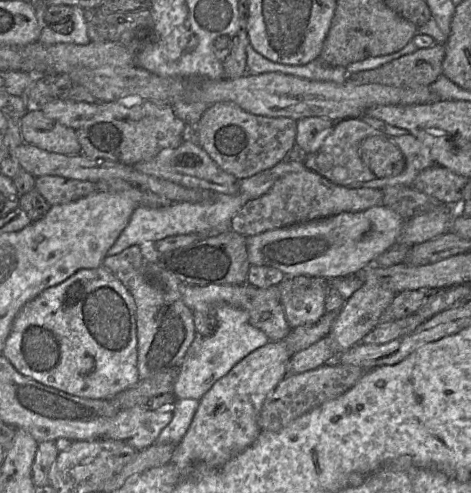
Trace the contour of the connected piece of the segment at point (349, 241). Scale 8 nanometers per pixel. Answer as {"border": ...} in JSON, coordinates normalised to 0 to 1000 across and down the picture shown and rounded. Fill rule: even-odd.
{"border":[[[807,416],[766,430],[726,430],[677,446],[565,469],[522,489],[531,538],[597,550],[605,562],[705,568],[771,552],[794,525],[841,497],[862,442]]]}

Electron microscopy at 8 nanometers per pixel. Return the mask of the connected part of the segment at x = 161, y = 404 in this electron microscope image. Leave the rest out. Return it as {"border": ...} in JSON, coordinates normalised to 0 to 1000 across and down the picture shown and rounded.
{"border":[[[363,785],[359,793],[327,803],[316,815],[316,830],[257,832],[227,854],[217,890],[259,895],[293,915],[323,903],[361,860],[372,811]]]}

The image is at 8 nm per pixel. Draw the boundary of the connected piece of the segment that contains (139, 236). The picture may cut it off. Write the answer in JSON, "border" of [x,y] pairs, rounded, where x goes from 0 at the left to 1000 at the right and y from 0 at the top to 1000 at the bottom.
{"border":[[[607,318],[571,345],[507,365],[510,385],[501,396],[454,394],[427,412],[367,412],[357,420],[338,422],[297,416],[280,432],[272,456],[242,497],[229,507],[227,519],[253,515],[282,497],[297,501],[306,495],[327,495],[327,491],[361,479],[423,475],[454,465],[480,465],[490,454],[490,444],[529,404],[548,402],[567,391],[582,371],[605,353],[637,349],[645,343],[650,343],[650,337],[641,327],[614,327],[611,318]]]}

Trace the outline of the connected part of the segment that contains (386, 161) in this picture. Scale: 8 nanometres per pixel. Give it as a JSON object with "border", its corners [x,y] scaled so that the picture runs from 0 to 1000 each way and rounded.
{"border":[[[803,276],[771,282],[764,292],[764,316],[786,345],[809,363],[847,355],[862,337],[854,306]]]}

